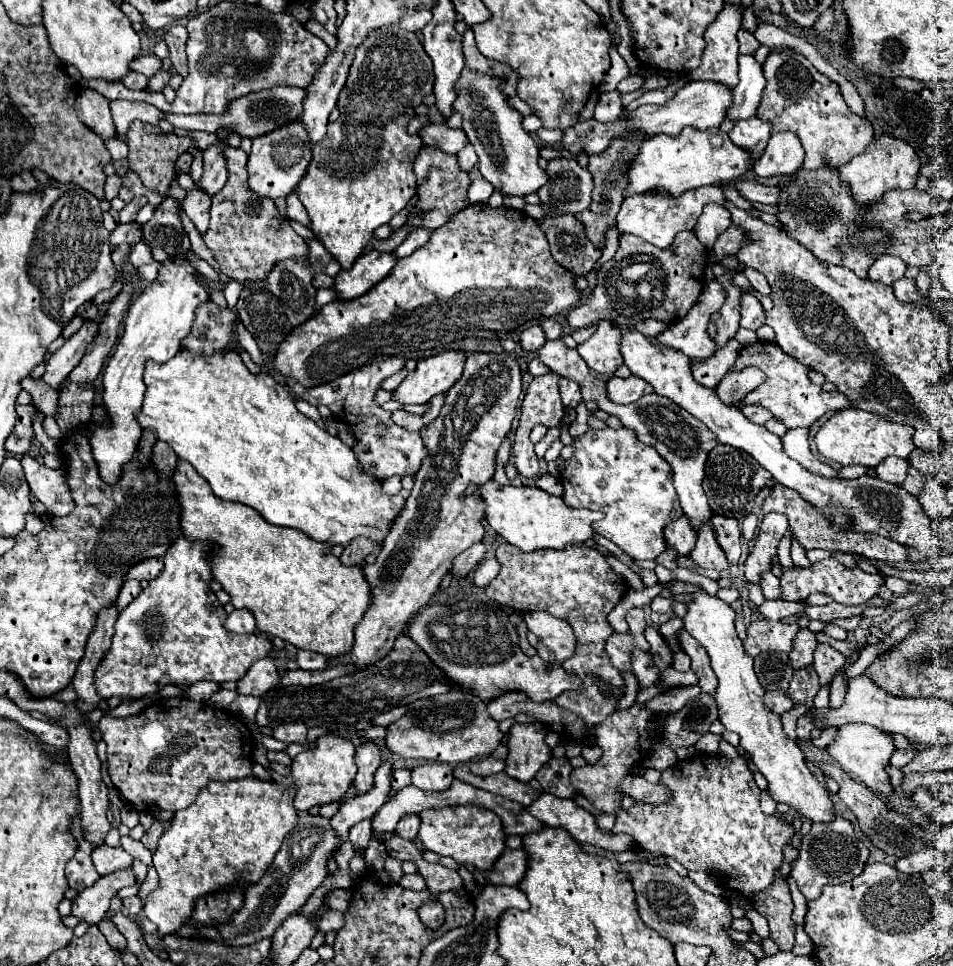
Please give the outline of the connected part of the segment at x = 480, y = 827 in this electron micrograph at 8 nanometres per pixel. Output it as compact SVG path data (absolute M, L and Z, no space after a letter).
M448 806L438 810L430 808L420 812L420 818L422 824L418 836L428 850L440 856L450 856L460 864L470 864L476 870L490 870L506 848L506 832L502 832L502 820L490 810L478 806Z

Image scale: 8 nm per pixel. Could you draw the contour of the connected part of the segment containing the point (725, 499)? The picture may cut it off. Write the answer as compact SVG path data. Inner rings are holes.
M720 444L708 454L704 492L708 496L708 504L714 514L722 514L736 520L746 518L752 512L756 494L768 480L770 480L770 474L766 472L766 468L762 468L748 452Z

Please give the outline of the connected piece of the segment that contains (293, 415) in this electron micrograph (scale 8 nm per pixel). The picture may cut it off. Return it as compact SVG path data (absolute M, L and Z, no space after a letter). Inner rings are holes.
M182 348L166 364L152 364L152 360L148 360L144 384L144 404L136 414L142 430L154 430L156 438L166 442L180 460L190 462L196 472L208 480L216 496L254 508L274 526L298 528L312 540L328 544L348 546L348 542L358 536L382 542L408 498L406 490L396 496L386 496L374 476L358 470L352 448L298 412L292 394L270 374L252 374L238 352L194 356L194 352Z

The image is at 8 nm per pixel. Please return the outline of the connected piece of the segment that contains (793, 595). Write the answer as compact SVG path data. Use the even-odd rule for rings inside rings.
M822 560L812 564L810 568L796 568L794 572L784 572L780 576L782 584L782 598L796 602L808 598L812 592L824 592L834 598L834 602L840 604L862 604L870 600L874 594L880 592L880 588L886 584L886 574L866 574L858 566L856 568L846 568L838 560Z

